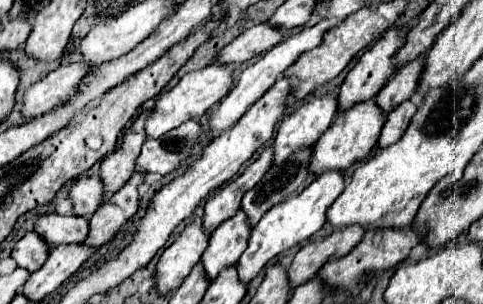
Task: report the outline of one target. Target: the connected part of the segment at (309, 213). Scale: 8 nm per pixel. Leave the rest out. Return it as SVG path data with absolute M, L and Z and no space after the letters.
M324 171L302 193L298 193L298 195L274 205L270 211L266 211L266 215L254 225L250 241L248 241L248 249L242 253L242 257L238 261L240 279L250 283L272 257L306 241L308 237L312 237L326 223L326 211L334 203L334 199L344 191L344 187L346 187L344 171Z

